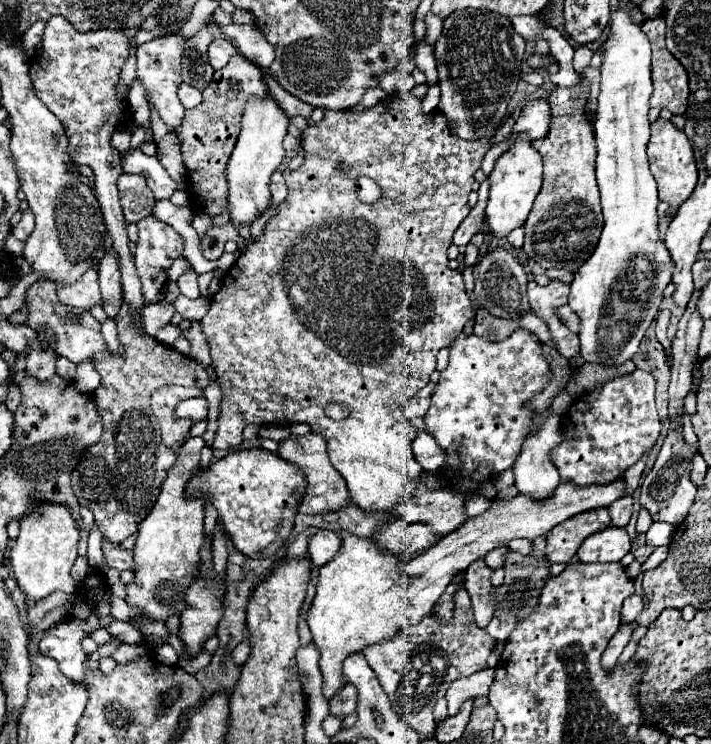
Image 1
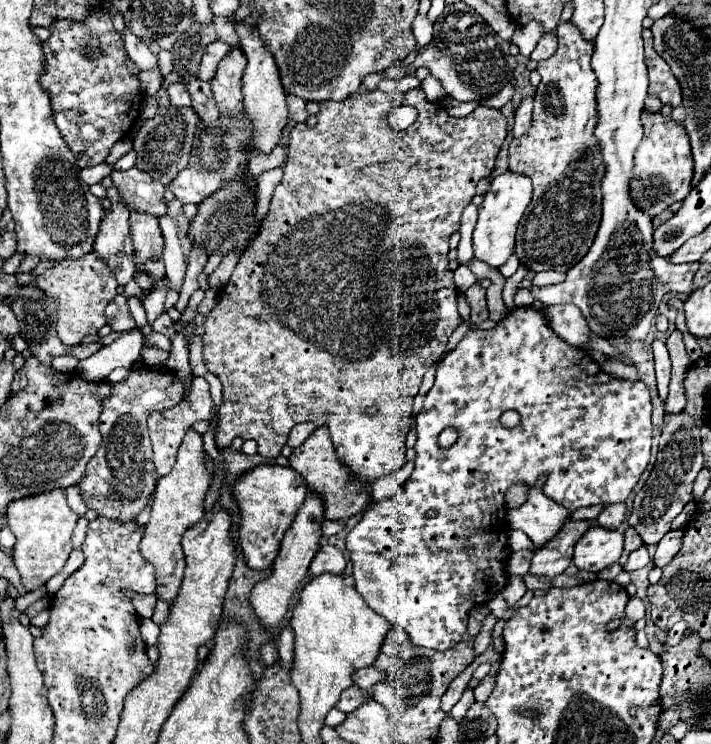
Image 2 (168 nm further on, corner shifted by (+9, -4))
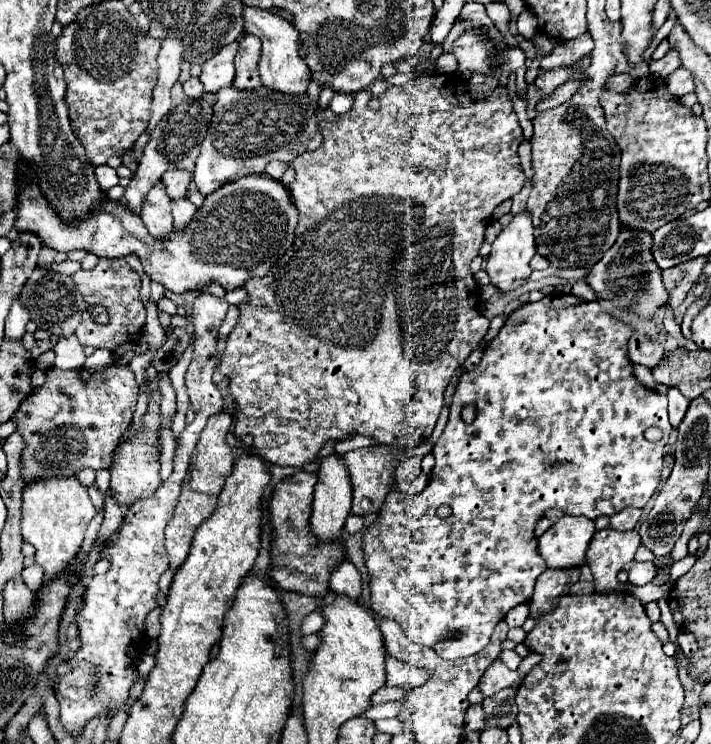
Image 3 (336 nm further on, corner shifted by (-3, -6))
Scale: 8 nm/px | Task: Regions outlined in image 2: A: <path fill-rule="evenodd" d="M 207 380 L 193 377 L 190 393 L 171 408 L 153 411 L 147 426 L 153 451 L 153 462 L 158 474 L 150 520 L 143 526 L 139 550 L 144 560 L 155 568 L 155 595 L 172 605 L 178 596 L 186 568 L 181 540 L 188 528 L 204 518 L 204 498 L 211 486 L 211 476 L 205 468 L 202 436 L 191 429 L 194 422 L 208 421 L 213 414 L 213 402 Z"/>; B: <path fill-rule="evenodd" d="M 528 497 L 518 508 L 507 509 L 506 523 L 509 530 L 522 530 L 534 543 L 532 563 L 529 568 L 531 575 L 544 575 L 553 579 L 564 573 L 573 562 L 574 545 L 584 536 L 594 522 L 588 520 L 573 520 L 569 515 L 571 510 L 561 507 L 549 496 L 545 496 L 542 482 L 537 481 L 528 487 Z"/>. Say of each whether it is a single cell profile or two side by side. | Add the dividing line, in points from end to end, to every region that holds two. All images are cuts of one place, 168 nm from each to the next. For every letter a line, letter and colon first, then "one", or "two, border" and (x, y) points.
A: two, border (190, 429), (183, 435), (179, 443), (173, 465), (167, 473), (159, 477)
B: two, border (568, 516), (551, 538), (534, 549)

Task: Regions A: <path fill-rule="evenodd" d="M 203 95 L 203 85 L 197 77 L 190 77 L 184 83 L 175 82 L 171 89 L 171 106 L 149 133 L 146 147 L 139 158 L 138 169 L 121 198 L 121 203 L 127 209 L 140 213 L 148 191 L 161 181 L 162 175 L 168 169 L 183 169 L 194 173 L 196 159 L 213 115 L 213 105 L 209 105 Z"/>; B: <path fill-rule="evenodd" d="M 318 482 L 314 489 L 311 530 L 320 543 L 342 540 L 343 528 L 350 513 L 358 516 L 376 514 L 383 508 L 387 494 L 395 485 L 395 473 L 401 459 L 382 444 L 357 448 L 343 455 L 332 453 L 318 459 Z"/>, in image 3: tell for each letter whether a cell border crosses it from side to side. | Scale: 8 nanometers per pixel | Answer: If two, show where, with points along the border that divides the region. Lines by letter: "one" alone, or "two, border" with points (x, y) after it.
A: two, border (182, 83), (182, 89), (189, 97), (202, 97)
B: two, border (343, 455), (343, 462), (352, 489), (351, 512)

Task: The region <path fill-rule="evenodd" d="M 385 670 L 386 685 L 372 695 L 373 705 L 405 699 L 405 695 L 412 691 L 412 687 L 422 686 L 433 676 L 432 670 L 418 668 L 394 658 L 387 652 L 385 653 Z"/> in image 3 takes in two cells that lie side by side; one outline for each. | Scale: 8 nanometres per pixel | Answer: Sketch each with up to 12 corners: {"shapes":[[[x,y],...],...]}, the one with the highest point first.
{"shapes":[[[385,653],[385,687],[419,687],[433,676]],[[410,685],[380,688],[373,705],[405,699]]]}

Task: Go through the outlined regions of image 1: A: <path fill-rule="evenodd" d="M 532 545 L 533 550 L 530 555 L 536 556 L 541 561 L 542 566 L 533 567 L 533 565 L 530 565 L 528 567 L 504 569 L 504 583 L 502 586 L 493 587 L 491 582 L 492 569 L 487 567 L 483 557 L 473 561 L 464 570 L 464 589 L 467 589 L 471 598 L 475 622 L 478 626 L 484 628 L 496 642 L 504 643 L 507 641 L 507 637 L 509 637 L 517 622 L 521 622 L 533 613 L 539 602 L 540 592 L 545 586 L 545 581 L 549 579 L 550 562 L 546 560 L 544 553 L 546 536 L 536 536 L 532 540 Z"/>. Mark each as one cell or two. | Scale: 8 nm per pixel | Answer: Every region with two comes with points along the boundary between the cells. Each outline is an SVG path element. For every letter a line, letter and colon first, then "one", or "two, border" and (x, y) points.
A: two, border (494, 587), (494, 616), (484, 628)

